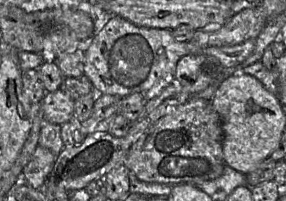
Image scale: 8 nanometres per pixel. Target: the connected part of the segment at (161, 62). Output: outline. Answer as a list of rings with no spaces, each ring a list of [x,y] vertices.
[[[113,16],[85,49],[84,75],[97,94],[117,97],[127,97],[134,93],[150,95],[158,88],[174,82],[177,62],[185,55],[209,55],[215,57],[225,68],[236,68],[252,54],[255,46],[256,39],[248,39],[236,45],[201,49],[191,41],[176,41],[169,29],[139,27],[122,17]]]

